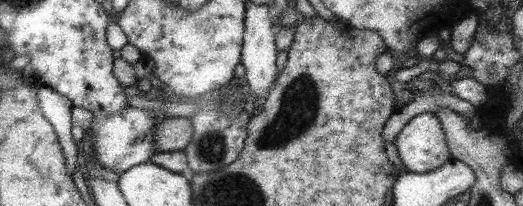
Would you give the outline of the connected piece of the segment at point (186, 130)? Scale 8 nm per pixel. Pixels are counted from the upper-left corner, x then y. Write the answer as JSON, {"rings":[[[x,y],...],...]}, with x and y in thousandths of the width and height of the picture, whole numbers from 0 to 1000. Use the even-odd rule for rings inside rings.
{"rings":[[[361,573],[306,578],[293,621],[293,714],[302,743],[348,733],[363,689],[369,641]]]}

